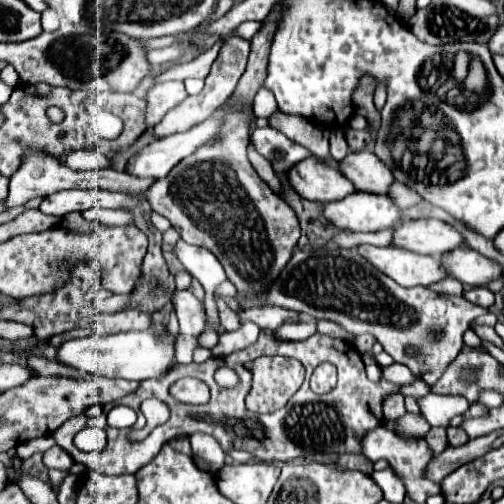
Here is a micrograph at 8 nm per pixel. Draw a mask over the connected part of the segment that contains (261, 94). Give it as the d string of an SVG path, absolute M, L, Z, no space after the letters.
M260 89L254 97L254 115L256 117L262 117L262 119L268 119L270 115L276 113L276 101L274 101L274 95L272 93L266 93L264 89Z

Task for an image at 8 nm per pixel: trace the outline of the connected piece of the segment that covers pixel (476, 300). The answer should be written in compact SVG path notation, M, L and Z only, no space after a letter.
M474 287L470 291L464 291L464 297L474 303L474 305L480 305L484 309L488 309L492 303L494 303L494 293L486 287Z

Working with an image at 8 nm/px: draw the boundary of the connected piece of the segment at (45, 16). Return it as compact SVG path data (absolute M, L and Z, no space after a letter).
M46 9L42 13L42 27L44 27L44 31L56 31L60 27L60 17L54 9Z

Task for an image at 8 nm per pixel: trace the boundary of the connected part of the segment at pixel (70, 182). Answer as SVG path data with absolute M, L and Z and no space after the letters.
M30 151L28 163L22 163L22 167L10 177L8 185L8 209L16 205L24 205L26 201L34 197L46 197L54 191L62 189L110 189L110 191L130 191L130 193L146 193L150 185L154 185L158 179L152 177L136 177L126 171L116 169L96 169L96 171L70 171L64 163L60 163L56 157L44 153L44 151Z

